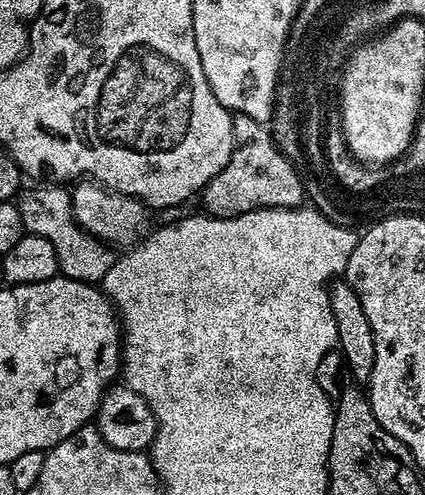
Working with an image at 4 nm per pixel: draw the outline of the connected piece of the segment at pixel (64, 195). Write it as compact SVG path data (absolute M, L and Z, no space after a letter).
M60 185L34 187L36 188L28 191L23 190L16 203L25 232L29 236L44 238L53 244L61 276L88 284L103 282L115 261L115 252L105 242L89 236L77 224L73 218L71 194L67 188Z

